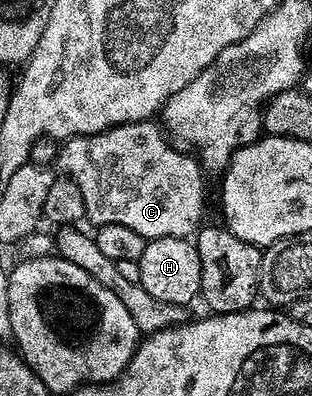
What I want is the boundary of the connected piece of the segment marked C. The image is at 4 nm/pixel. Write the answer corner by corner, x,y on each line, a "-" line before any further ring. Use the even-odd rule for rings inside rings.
153,120
133,121
117,125
92,135
71,137
61,146
60,166
63,174
80,187
86,204
86,221
97,227
108,223
120,223
120,227
132,227
136,235
147,241
157,237
193,238
203,224
202,212
206,209
206,180
197,156
183,150
164,132
161,124

